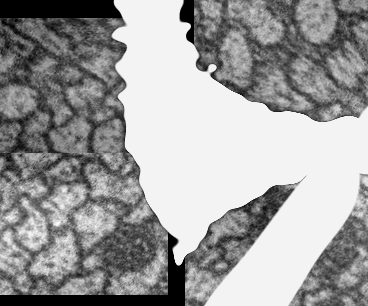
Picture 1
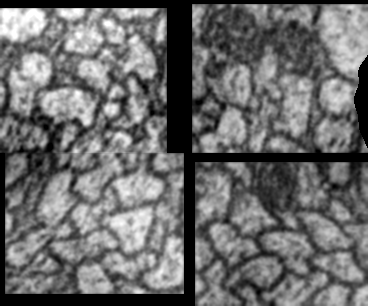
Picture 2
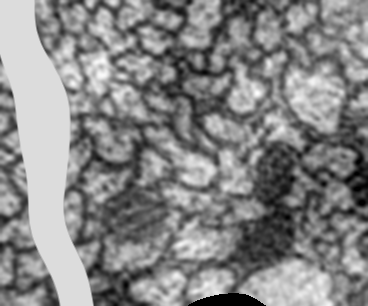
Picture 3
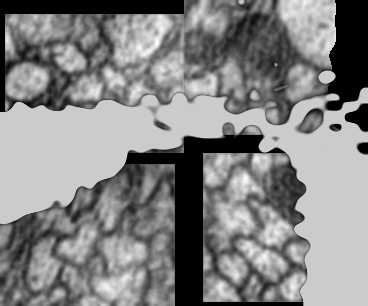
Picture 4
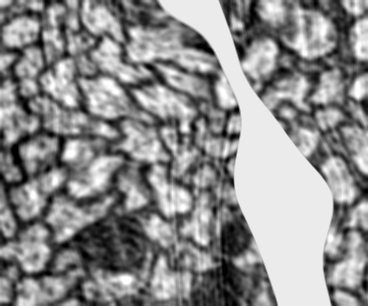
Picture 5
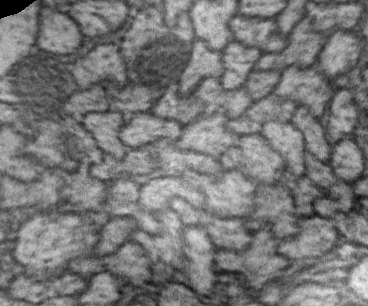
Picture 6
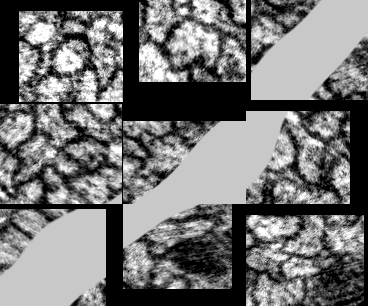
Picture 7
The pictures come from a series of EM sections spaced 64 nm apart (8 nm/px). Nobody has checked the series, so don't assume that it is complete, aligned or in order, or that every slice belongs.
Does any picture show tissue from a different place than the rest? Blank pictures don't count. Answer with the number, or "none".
none

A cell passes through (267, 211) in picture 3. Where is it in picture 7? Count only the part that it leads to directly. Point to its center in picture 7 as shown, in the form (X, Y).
(294, 268)

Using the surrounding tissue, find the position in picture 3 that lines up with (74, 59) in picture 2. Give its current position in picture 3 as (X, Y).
(252, 19)

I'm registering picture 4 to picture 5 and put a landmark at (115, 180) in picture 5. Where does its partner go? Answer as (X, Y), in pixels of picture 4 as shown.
(237, 206)

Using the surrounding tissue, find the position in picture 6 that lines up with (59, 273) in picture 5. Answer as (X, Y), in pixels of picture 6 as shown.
(180, 18)

